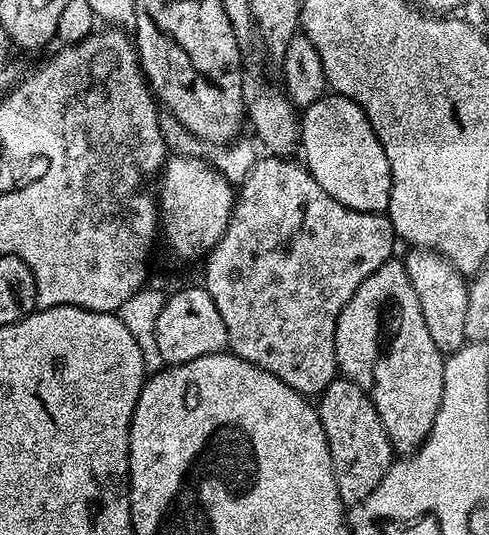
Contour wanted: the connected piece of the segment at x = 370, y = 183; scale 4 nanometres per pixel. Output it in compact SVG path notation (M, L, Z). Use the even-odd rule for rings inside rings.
M326 95L311 103L299 117L299 149L305 152L303 164L310 175L343 207L351 207L351 211L367 211L368 213L385 213L391 199L391 163L387 163L387 151L383 151L383 143L375 135L367 115L351 99L340 95Z

